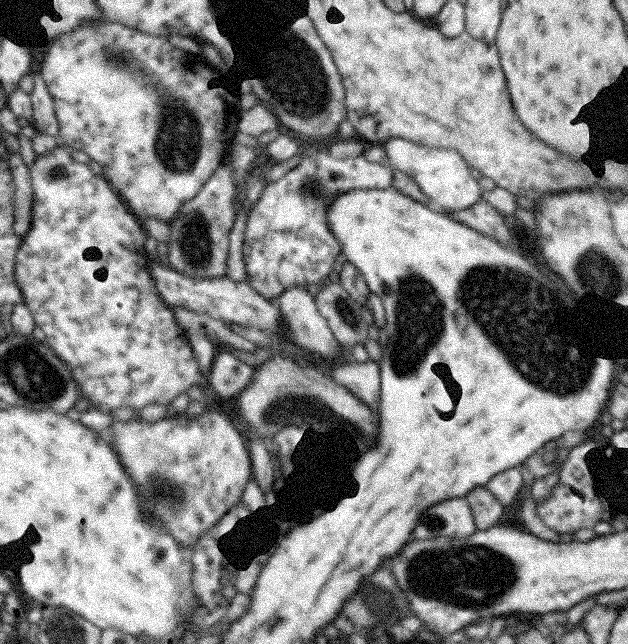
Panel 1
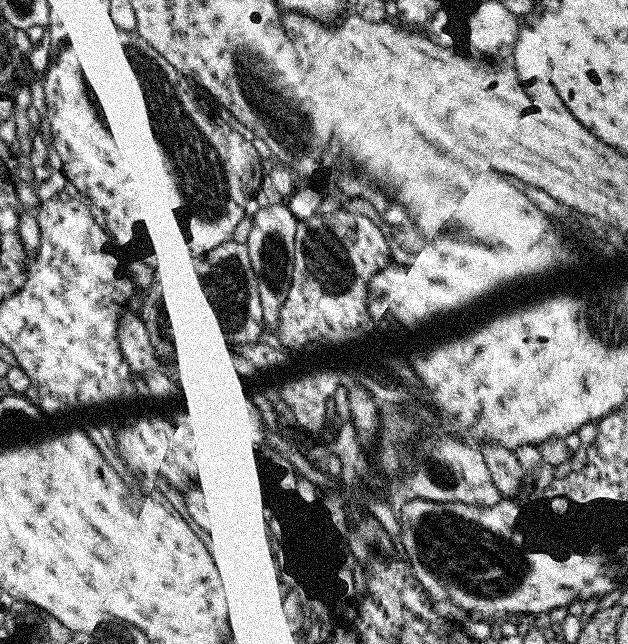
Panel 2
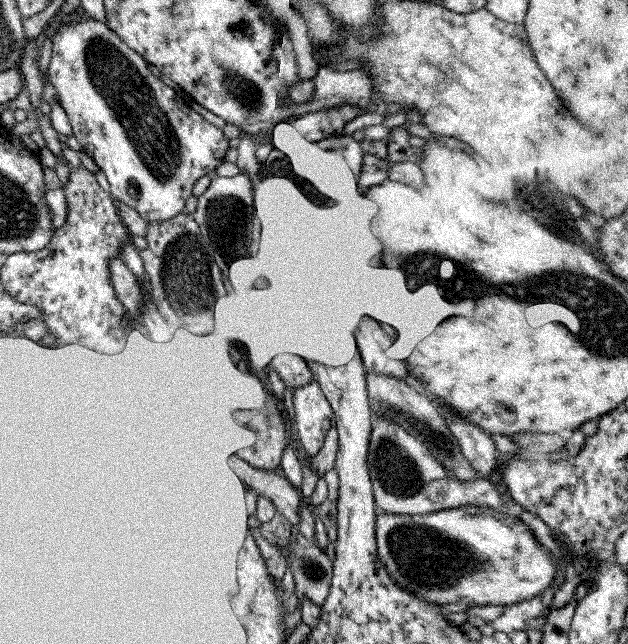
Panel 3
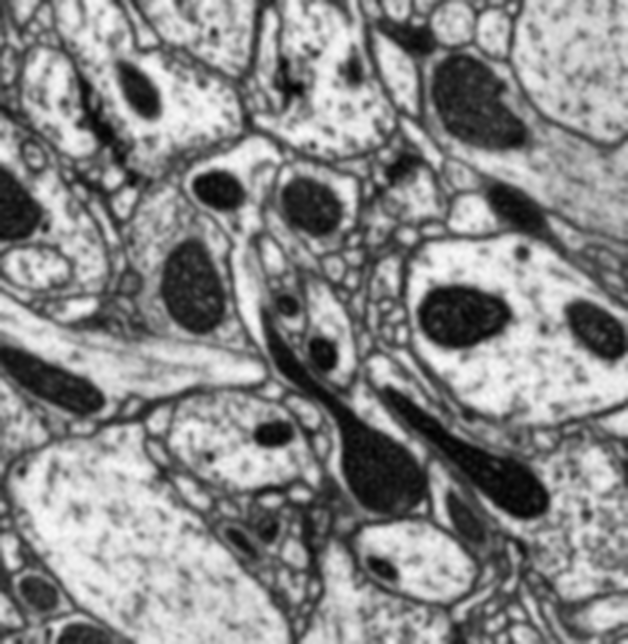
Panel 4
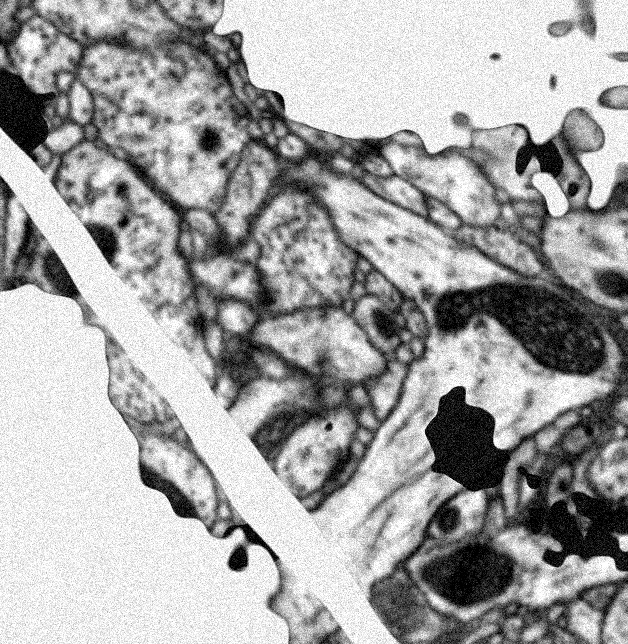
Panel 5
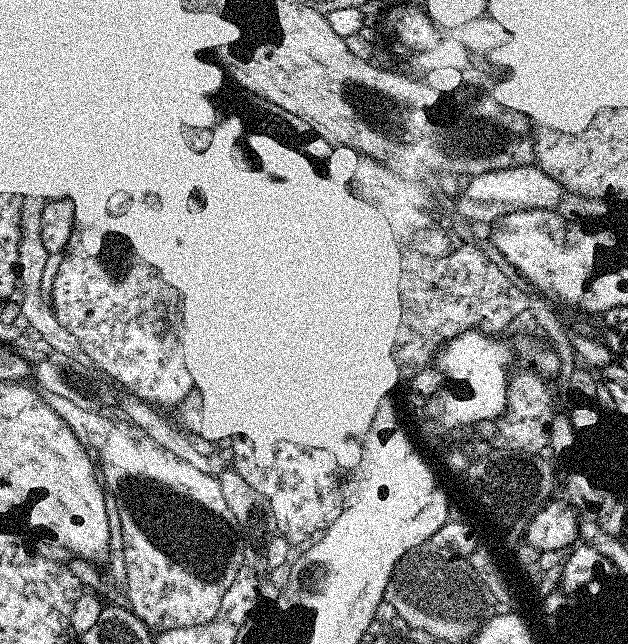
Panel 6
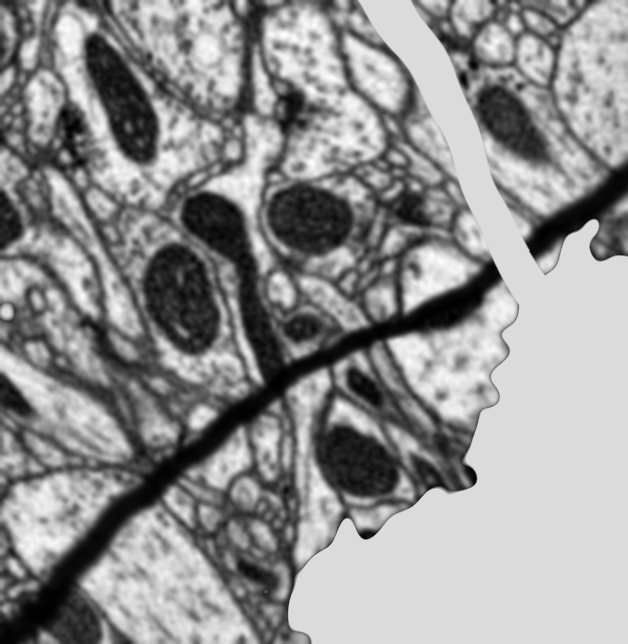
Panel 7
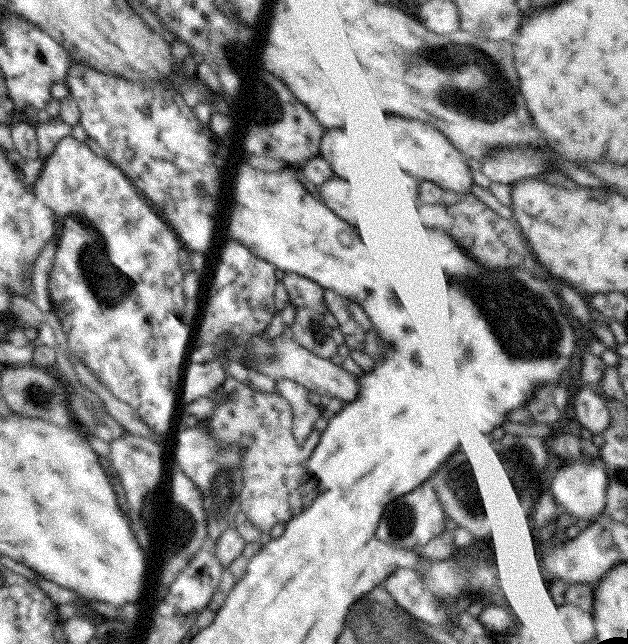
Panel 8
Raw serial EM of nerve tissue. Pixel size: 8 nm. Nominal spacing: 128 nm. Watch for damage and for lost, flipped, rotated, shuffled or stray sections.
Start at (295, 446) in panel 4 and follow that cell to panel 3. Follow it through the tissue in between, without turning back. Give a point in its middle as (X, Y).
(251, 423)

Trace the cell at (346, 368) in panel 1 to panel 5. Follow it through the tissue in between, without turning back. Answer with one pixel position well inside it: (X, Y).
(385, 391)

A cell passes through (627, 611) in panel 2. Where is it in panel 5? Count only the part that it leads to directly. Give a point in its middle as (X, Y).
(583, 621)

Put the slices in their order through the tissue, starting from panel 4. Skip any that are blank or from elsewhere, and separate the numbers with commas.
4, 7, 3, 2, 1, 5, 8, 6

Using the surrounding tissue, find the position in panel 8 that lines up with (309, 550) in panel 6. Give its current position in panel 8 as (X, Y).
(275, 551)

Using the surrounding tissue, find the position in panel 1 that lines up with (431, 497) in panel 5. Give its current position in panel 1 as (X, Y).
(423, 509)

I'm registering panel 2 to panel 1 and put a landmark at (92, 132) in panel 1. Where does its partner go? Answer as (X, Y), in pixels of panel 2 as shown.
(96, 174)

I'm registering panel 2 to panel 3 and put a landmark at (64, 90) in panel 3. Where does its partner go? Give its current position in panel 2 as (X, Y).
(54, 105)

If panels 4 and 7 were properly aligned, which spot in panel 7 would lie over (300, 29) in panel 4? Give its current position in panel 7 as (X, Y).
(276, 57)

